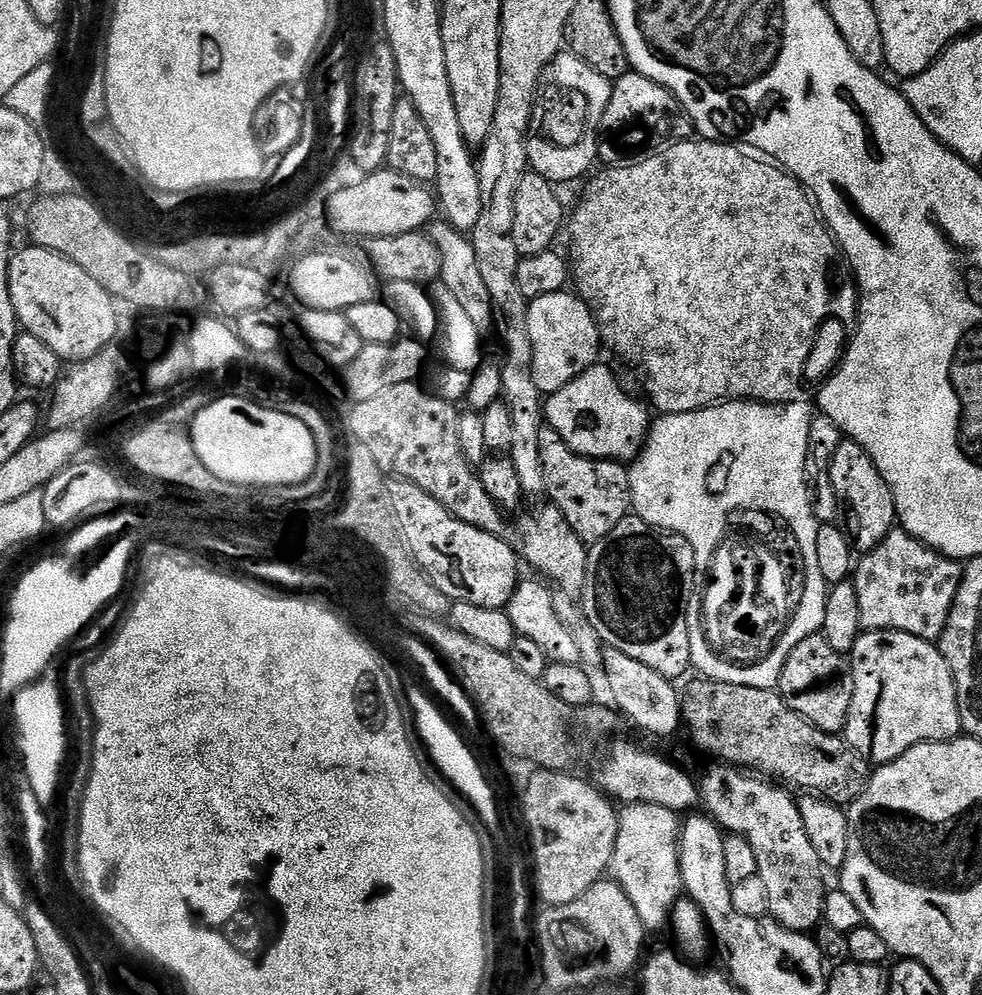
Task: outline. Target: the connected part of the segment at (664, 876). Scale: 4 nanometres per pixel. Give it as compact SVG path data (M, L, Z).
M650 803L625 805L619 813L618 842L615 843L610 872L616 883L626 890L627 897L633 902L634 908L638 910L645 927L652 930L652 928L658 928L669 921L675 904L682 896L683 880L679 854L680 818L677 813L666 807Z

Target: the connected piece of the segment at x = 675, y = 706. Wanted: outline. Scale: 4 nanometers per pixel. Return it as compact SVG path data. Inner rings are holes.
M610 647L604 649L603 672L608 679L608 688L612 691L611 703L627 723L629 720L637 724L642 731L652 736L672 736L679 728L681 731L682 696L679 691L676 693L677 685L673 681L650 670L650 666L642 666L642 662L630 658L630 654L622 654L622 650Z

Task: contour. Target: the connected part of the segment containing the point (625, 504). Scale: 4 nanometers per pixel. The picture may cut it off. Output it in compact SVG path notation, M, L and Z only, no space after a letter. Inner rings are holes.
M545 438L542 442L542 470L546 474L547 499L562 510L574 534L589 546L606 538L606 534L632 512L628 468L623 463L579 456L564 440Z

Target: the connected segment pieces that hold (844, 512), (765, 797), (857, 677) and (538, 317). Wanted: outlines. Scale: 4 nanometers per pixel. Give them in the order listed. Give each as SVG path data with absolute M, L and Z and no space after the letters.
M844 438L832 459L830 482L840 503L839 519L853 549L860 554L873 552L891 534L897 523L894 494L886 478L882 478L870 454L866 454L866 450L858 446L858 442Z
M712 766L704 777L699 777L698 787L700 799L707 815L711 816L725 833L742 836L750 842L754 856L758 858L758 880L764 883L764 892L768 895L768 908L773 920L777 920L786 930L794 930L812 934L821 927L824 919L824 875L826 869L806 834L806 825L802 822L802 814L797 797L787 787L761 778L745 769L735 766Z
M861 631L850 653L854 698L843 735L855 752L879 766L906 750L961 735L960 707L950 666L933 641L905 632Z
M568 290L531 301L528 305L528 329L530 346L534 350L534 382L538 390L546 394L562 390L562 386L574 382L574 378L597 363L596 355L602 352L595 316L579 295Z

